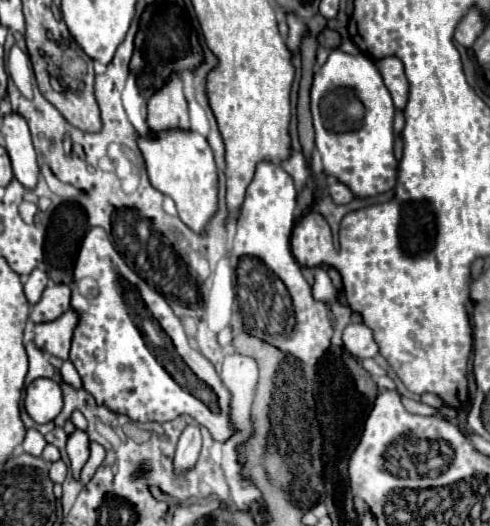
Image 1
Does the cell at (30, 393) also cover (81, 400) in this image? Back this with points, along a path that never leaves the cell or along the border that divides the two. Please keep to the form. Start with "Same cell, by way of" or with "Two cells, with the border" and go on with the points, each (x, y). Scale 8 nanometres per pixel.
Two cells, with the border (54, 421), (54, 419), (61, 413), (61, 410), (64, 406), (61, 387), (58, 385), (57, 378)

